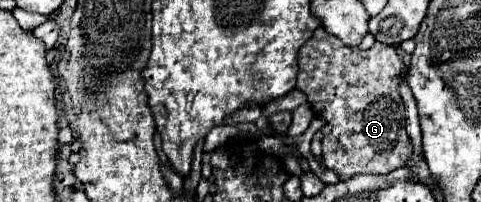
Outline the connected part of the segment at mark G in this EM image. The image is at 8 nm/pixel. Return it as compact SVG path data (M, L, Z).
M318 27L314 35L300 49L298 87L306 93L312 111L332 127L330 135L322 137L324 165L332 169L340 181L348 181L362 173L390 173L402 167L412 155L412 143L404 129L404 105L398 93L402 81L402 59L398 47L374 43L368 51L358 47L346 47L336 35L330 35L324 27Z

